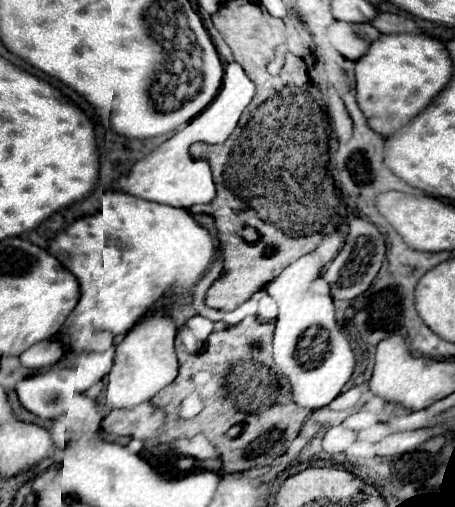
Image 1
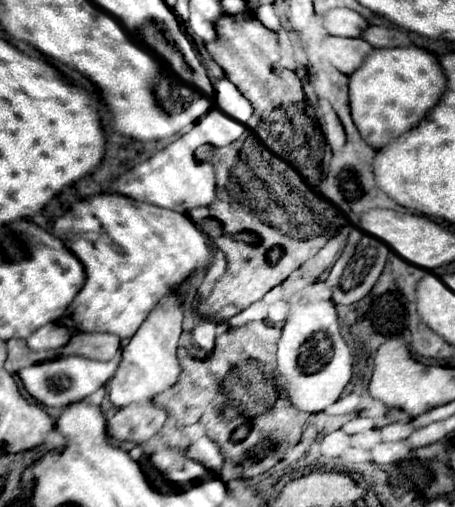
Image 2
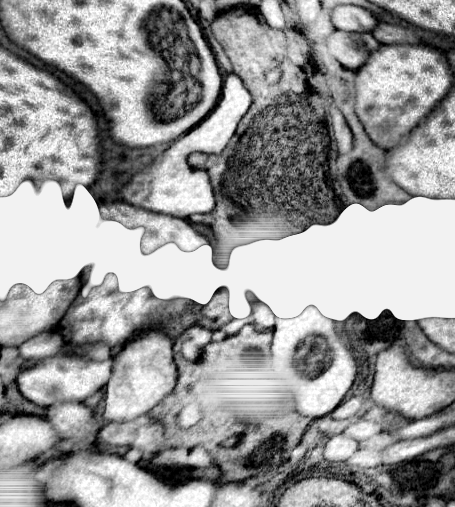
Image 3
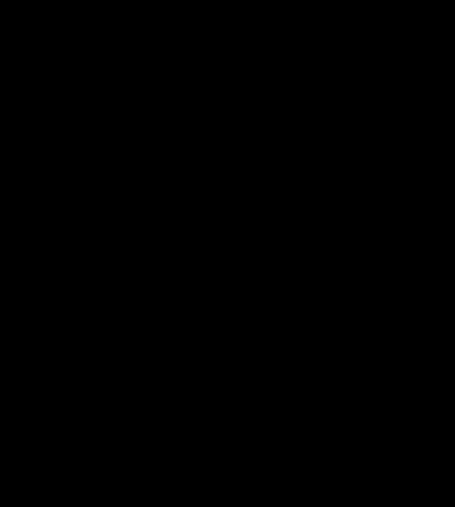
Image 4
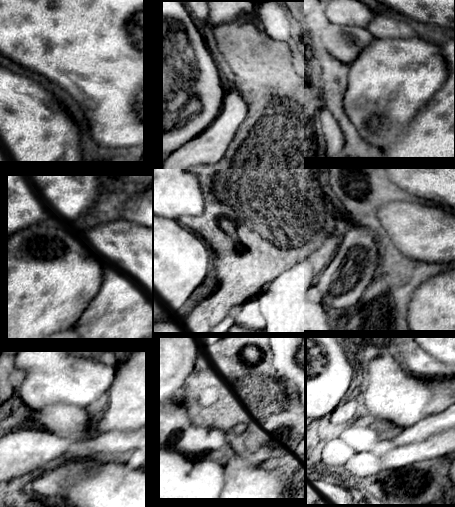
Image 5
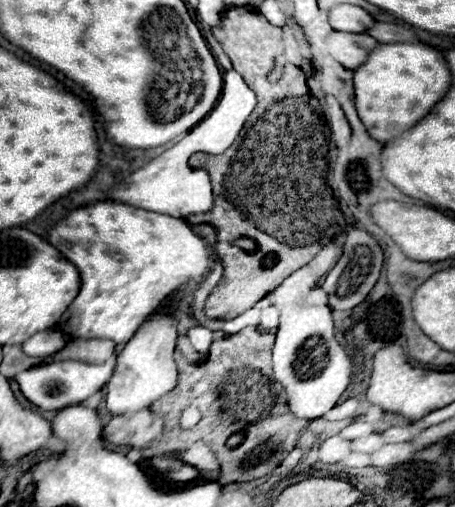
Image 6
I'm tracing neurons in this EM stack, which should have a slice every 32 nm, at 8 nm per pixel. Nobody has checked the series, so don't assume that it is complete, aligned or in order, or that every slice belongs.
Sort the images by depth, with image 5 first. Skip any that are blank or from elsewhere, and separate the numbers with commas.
5, 3, 1, 6, 2

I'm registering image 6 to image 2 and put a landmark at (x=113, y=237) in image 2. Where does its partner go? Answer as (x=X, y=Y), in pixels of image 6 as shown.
(x=108, y=243)

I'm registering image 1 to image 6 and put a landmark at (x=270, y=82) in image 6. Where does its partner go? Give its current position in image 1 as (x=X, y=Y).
(x=271, y=72)

